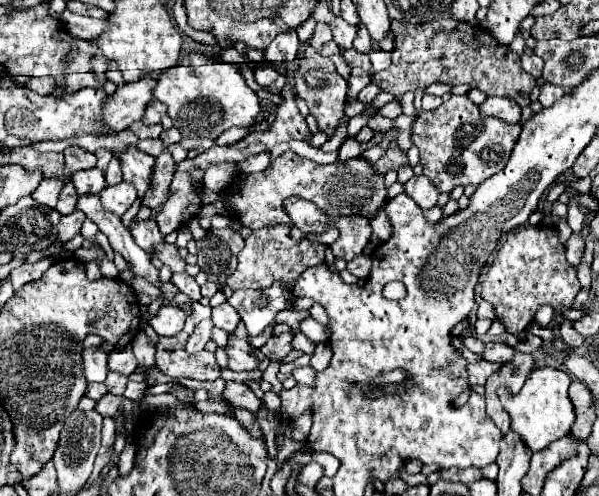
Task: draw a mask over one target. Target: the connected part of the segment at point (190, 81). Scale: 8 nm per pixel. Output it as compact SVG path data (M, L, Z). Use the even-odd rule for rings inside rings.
M207 59L203 65L181 63L157 75L153 97L167 105L167 115L183 137L217 139L225 129L253 125L261 113L259 97L247 87L239 73L239 65Z

